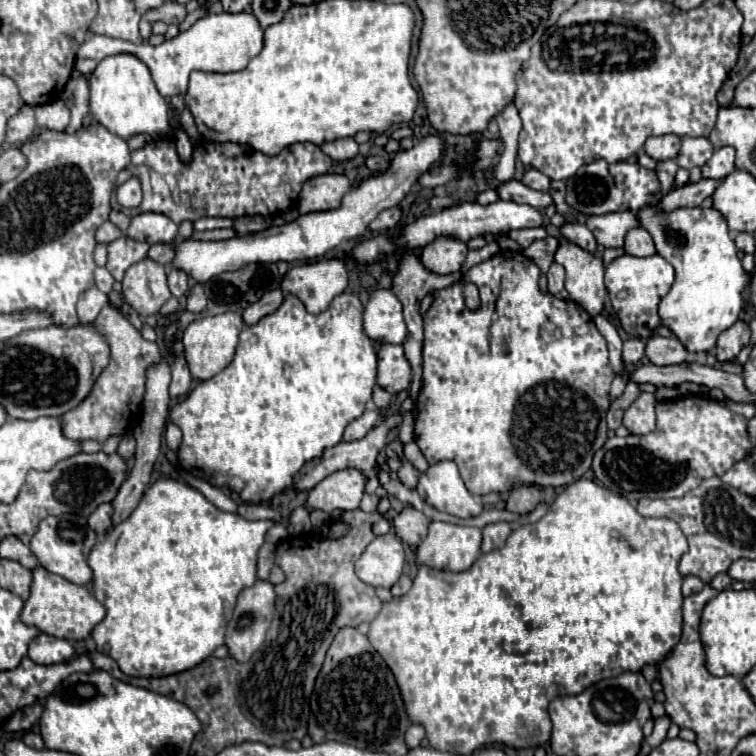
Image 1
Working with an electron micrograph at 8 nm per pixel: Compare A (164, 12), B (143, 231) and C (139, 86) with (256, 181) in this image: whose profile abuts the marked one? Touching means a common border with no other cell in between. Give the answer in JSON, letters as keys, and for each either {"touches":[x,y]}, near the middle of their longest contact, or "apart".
{"A":"apart","B":{"touches":[157,212]},"C":{"touches":[162,138]}}

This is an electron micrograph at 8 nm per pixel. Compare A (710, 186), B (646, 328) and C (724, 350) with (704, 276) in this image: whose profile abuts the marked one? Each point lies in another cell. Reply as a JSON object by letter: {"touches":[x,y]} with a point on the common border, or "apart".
{"A":{"touches":[674,208]},"B":{"touches":[671,285]},"C":{"touches":[725,330]}}

